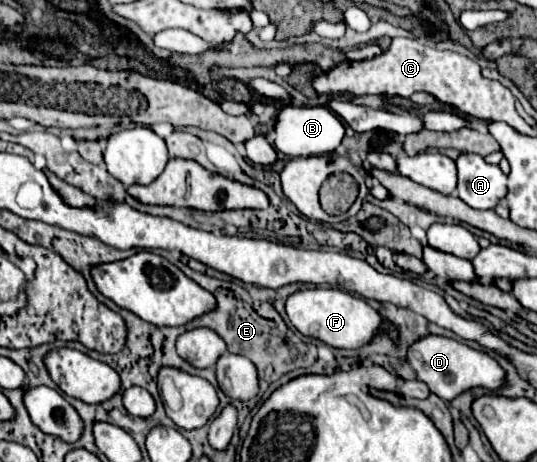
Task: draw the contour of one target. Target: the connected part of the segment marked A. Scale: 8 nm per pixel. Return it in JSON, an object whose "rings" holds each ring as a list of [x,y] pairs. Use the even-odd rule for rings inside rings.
{"rings":[[[461,154],[457,158],[457,170],[457,196],[471,208],[495,208],[507,194],[507,176],[499,166],[487,164],[477,154]]]}

